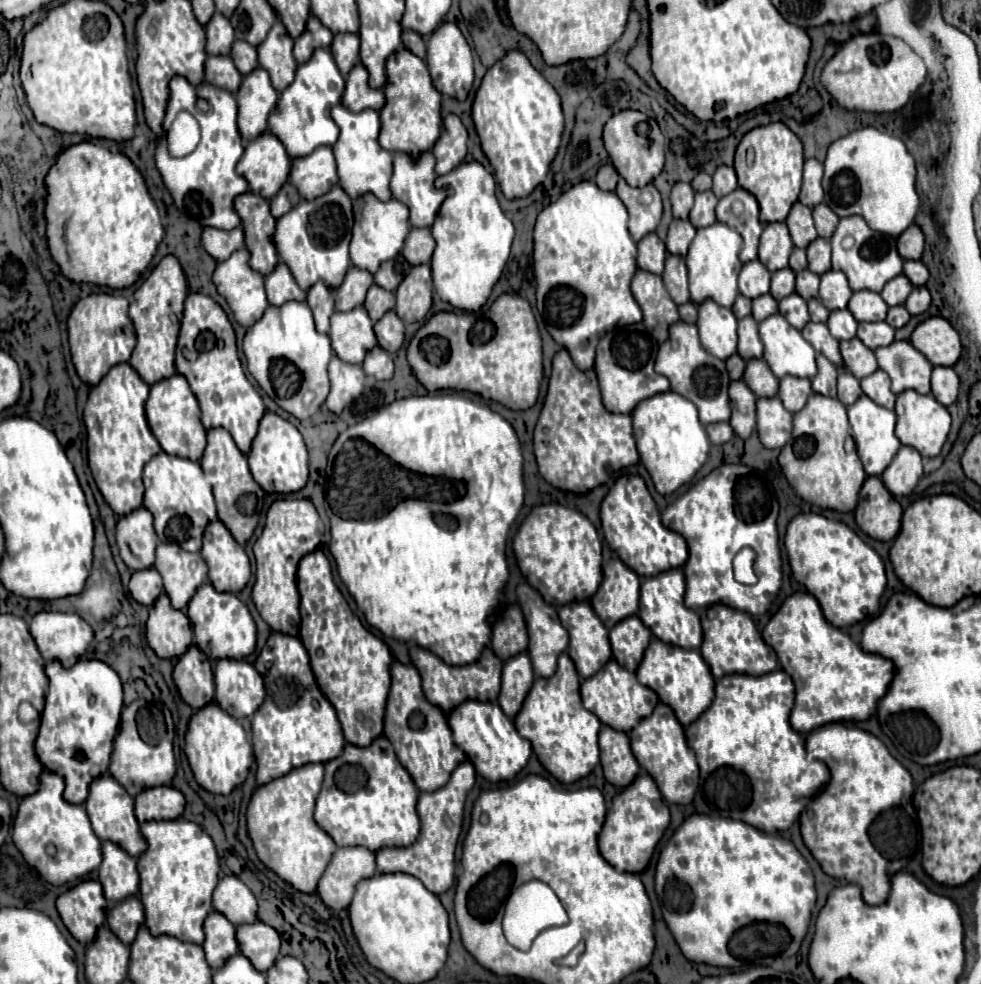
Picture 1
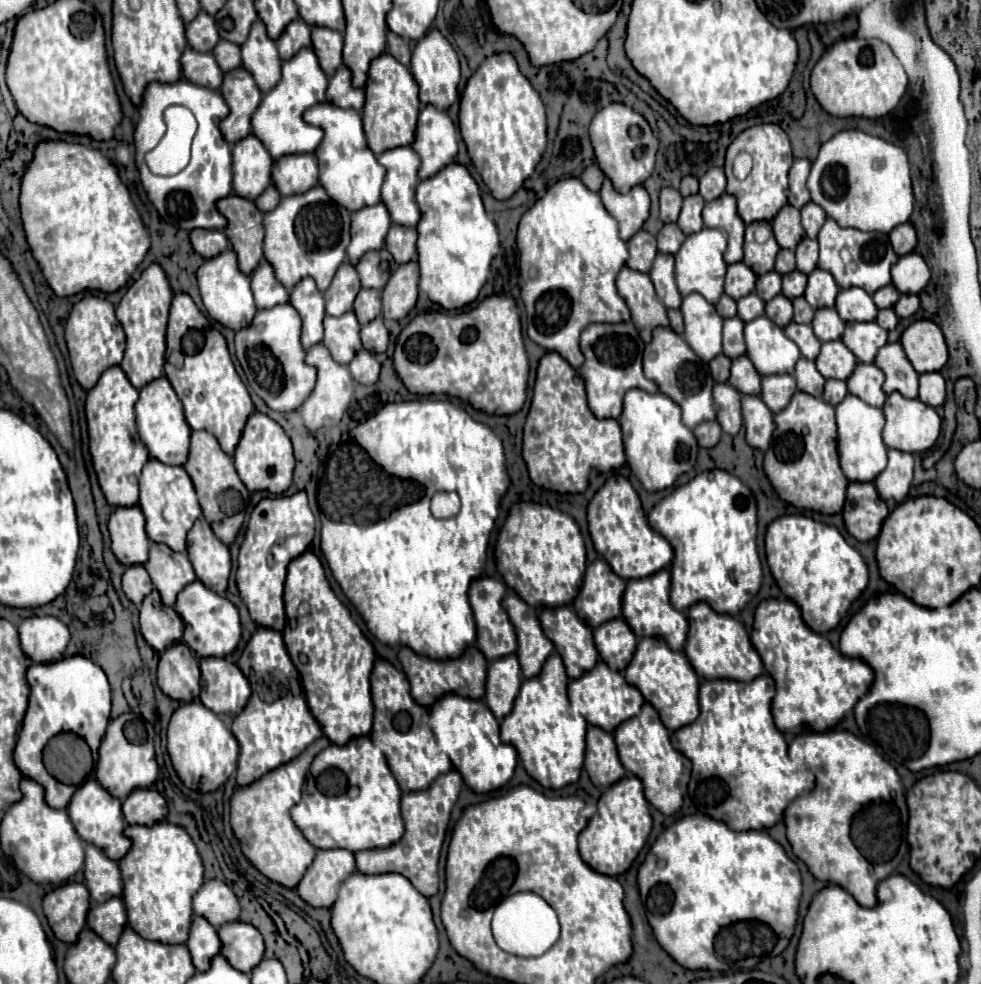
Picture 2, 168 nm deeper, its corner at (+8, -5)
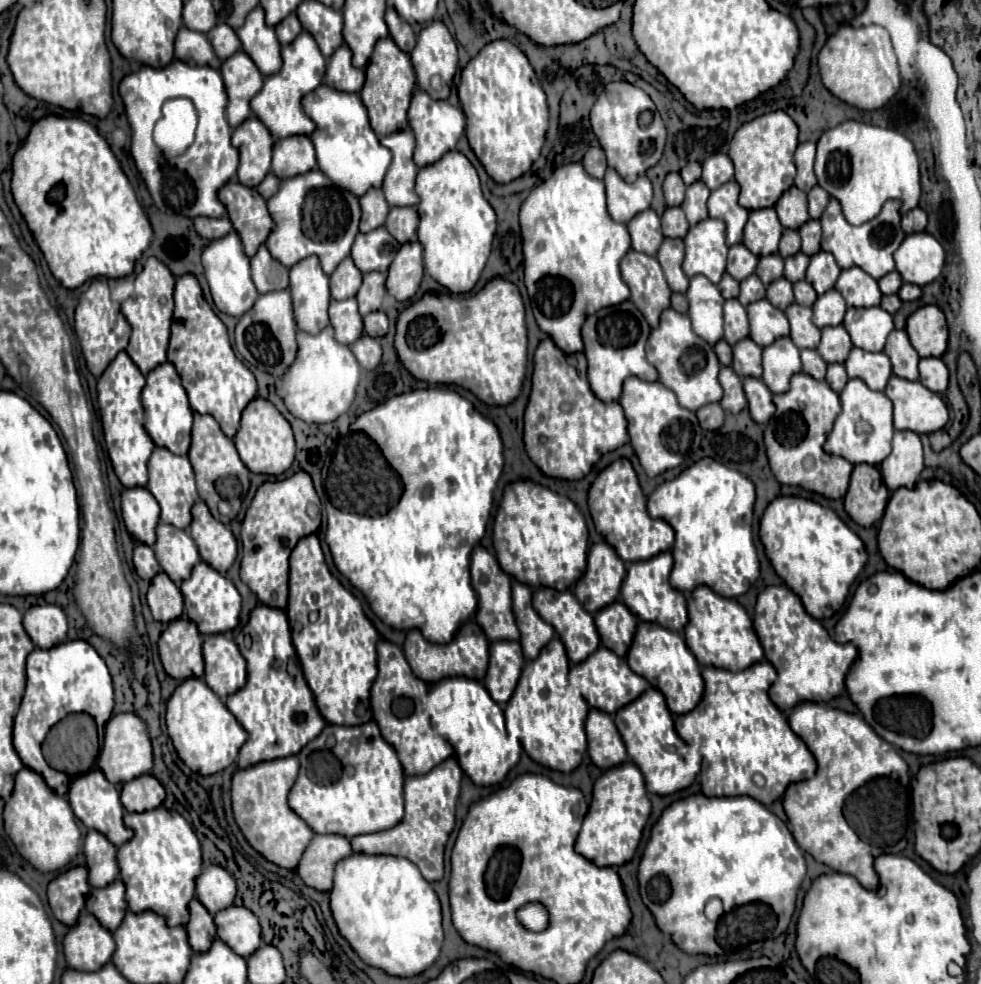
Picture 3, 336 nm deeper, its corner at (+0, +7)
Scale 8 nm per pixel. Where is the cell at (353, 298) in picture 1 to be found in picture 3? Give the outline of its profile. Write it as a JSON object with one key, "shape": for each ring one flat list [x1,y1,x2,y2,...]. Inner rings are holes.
{"shape":[[344,258,336,270,330,274,330,292,334,300,346,300,352,298,362,282,360,270,356,270,352,258]]}

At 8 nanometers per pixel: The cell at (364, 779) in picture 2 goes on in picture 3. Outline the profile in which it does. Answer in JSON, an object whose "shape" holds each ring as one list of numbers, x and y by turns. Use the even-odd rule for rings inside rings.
{"shape":[[366,722,360,726,338,726,326,724,320,736,304,746,298,754,300,772,290,788,288,806,312,828,316,834,340,834,346,838,358,834,372,834,388,830,400,822,404,816,404,770,396,758,396,750,384,742,376,722]]}

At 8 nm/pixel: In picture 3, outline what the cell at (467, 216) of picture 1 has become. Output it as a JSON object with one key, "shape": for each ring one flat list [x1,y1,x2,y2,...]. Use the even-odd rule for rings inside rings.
{"shape":[[448,152,432,166,418,170,416,194,420,196,418,240,424,246,424,270,452,294,470,292,484,270,496,232,496,214,482,196,474,166,462,152]]}

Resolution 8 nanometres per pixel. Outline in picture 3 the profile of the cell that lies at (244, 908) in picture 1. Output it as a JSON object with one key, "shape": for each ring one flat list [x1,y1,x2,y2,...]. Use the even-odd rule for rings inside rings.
{"shape":[[206,866,196,878,196,898,210,914,232,906,236,896,236,882,222,866]]}

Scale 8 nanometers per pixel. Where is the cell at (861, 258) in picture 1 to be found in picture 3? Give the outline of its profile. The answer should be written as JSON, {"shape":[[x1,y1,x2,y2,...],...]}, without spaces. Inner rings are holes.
{"shape":[[830,198,826,210,820,216,820,224,822,224,822,248,832,252,838,266,840,268,852,268,852,266,860,266,864,272,868,272,872,278,882,278,884,274,894,270,894,258,892,254,896,252,896,248,900,246,900,242,904,240,904,232,900,228,900,202,896,200,888,200,882,206,882,212,872,218,872,222,864,222,860,226,852,226,846,222,840,202,836,198]]}

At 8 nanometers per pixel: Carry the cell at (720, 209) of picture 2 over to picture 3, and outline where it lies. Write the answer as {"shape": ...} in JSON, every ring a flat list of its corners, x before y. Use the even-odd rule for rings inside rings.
{"shape":[[730,180,708,198,708,212,726,224,726,244,734,246,744,238,744,224,748,220,748,210,738,204,740,186]]}

